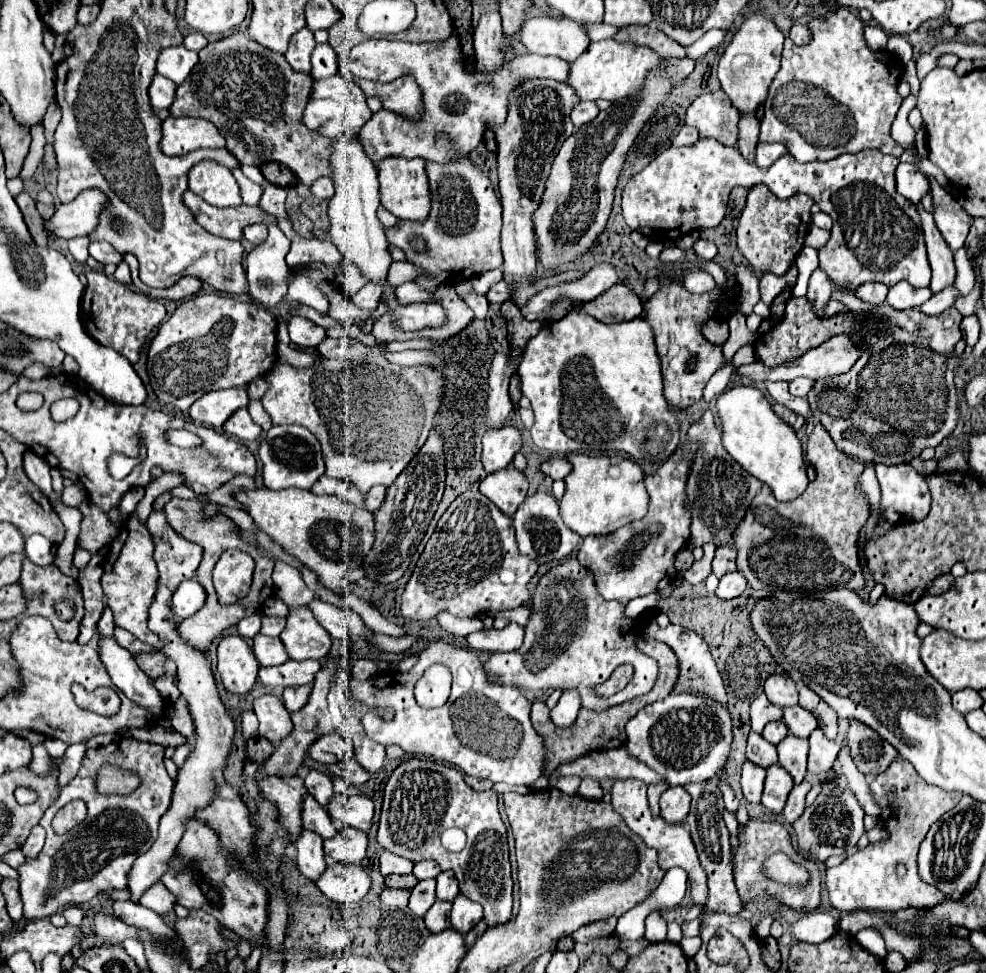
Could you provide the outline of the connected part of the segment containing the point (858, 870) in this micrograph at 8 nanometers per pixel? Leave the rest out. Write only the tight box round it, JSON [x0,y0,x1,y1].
[826,758,962,912]

